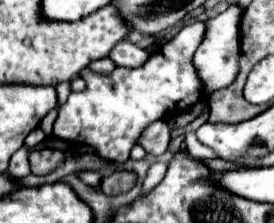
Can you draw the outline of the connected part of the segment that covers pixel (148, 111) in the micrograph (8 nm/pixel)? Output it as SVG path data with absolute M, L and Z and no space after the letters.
M203 22L183 26L169 44L151 54L139 68L115 68L111 74L99 74L85 68L81 78L87 86L81 92L69 94L67 104L59 110L53 124L53 134L65 142L89 144L99 156L123 164L145 126L165 118L165 112L181 112L201 98L203 86L195 76L191 56L202 42L204 33Z

